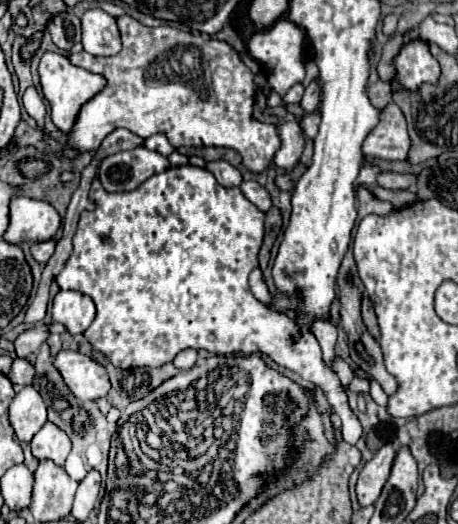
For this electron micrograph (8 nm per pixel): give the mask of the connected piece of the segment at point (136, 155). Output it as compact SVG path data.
M144 145L108 155L100 163L100 181L106 191L134 191L148 177L170 167L168 159Z

